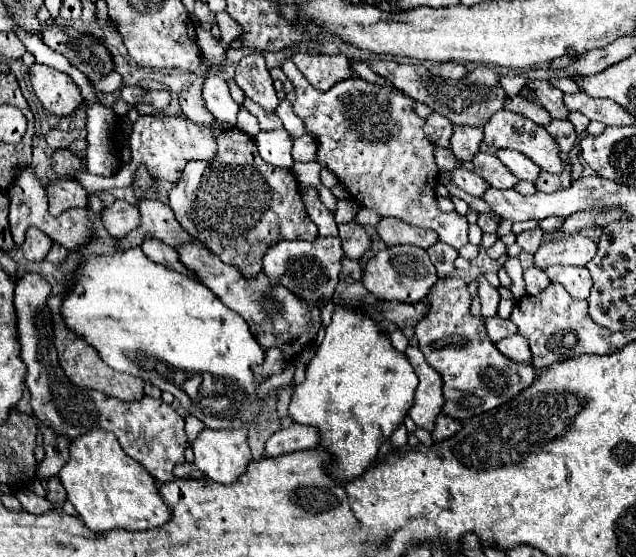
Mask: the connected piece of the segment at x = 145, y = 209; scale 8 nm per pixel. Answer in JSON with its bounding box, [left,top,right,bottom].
[117,199,193,249]

